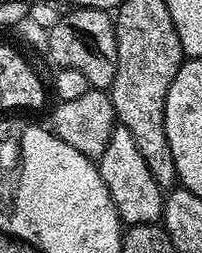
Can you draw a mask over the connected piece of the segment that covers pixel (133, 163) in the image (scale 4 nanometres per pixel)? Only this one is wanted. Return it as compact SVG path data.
M117 124L114 128L106 152L98 159L98 169L110 192L116 215L125 227L156 224L163 219L165 191L154 176L150 176L150 168L146 168L146 160L142 160L142 152L138 152L138 144L134 144L134 136L130 136L126 127Z

